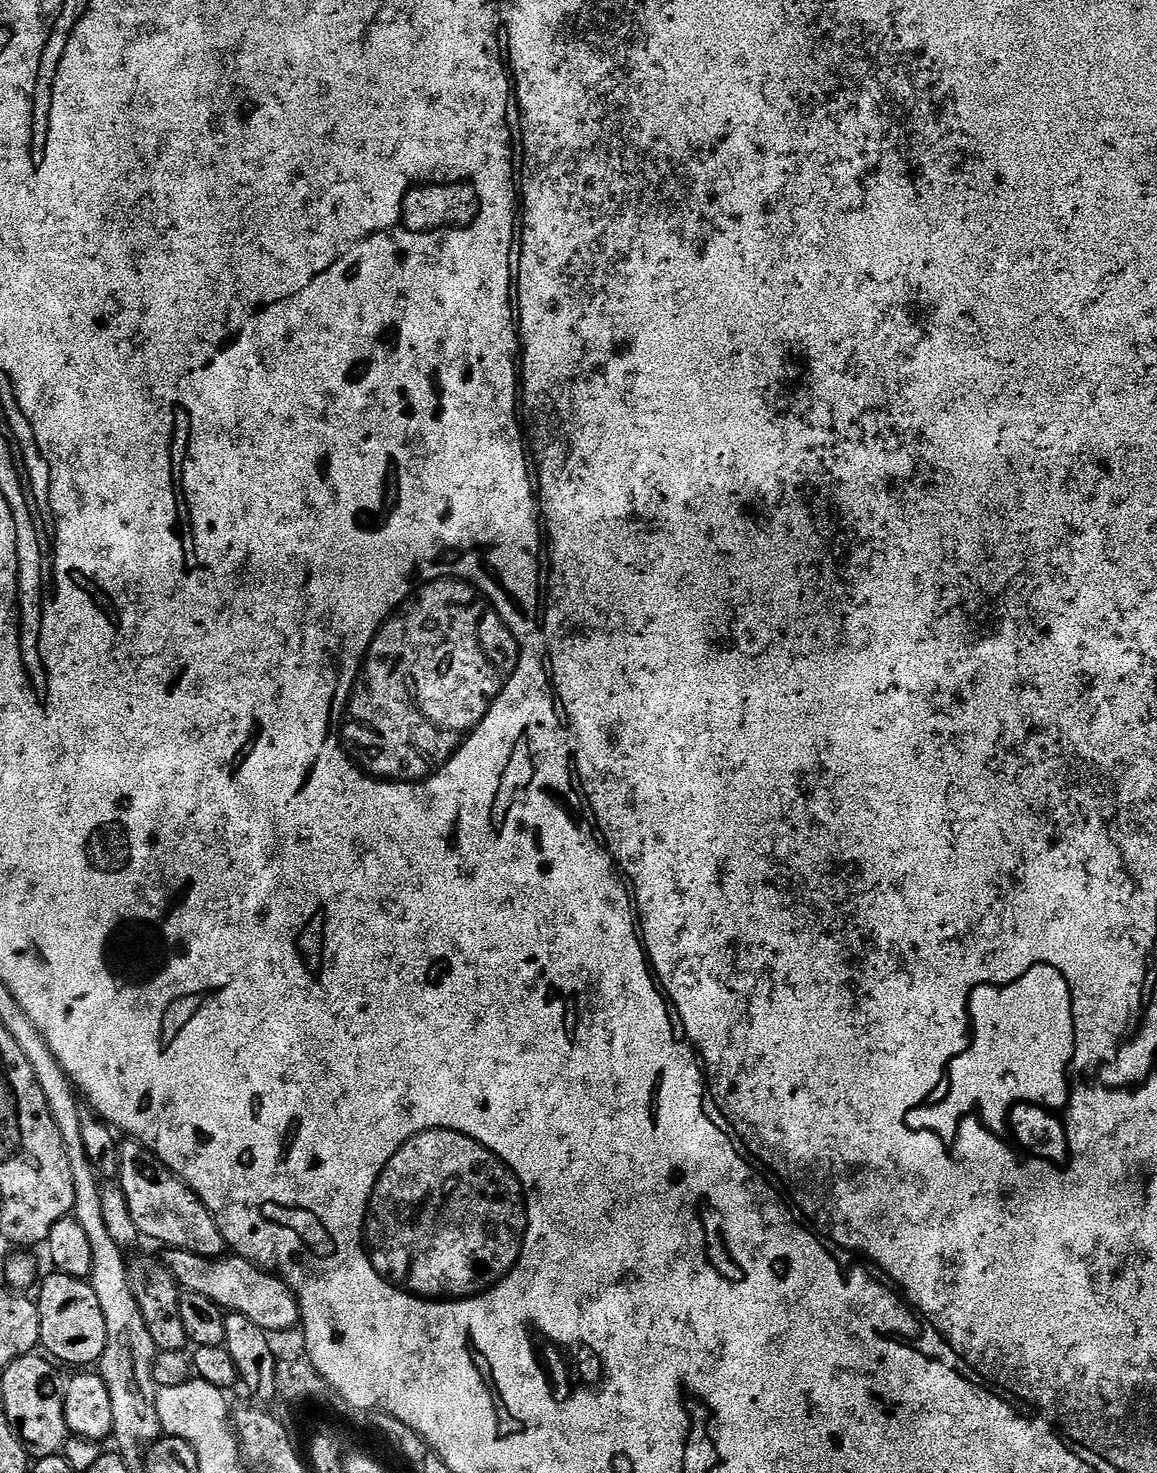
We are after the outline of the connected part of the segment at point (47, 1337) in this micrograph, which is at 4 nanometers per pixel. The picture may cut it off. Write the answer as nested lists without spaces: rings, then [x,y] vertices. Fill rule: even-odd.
[[[53,1271],[51,1275],[48,1277],[45,1275],[38,1284],[40,1344],[45,1348],[43,1351],[61,1365],[95,1365],[106,1350],[108,1337],[106,1318],[102,1318],[102,1306],[98,1306],[98,1294],[94,1294],[91,1283],[87,1279],[79,1280],[58,1271]]]

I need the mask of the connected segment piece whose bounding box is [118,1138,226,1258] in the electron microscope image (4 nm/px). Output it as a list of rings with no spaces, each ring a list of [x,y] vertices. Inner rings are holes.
[[[128,1138],[119,1145],[120,1175],[118,1185],[129,1204],[130,1217],[139,1235],[164,1244],[168,1248],[190,1250],[190,1254],[219,1258],[225,1255],[226,1245],[218,1222],[206,1210],[206,1206],[190,1190],[190,1186],[178,1179],[155,1153],[137,1140]]]

